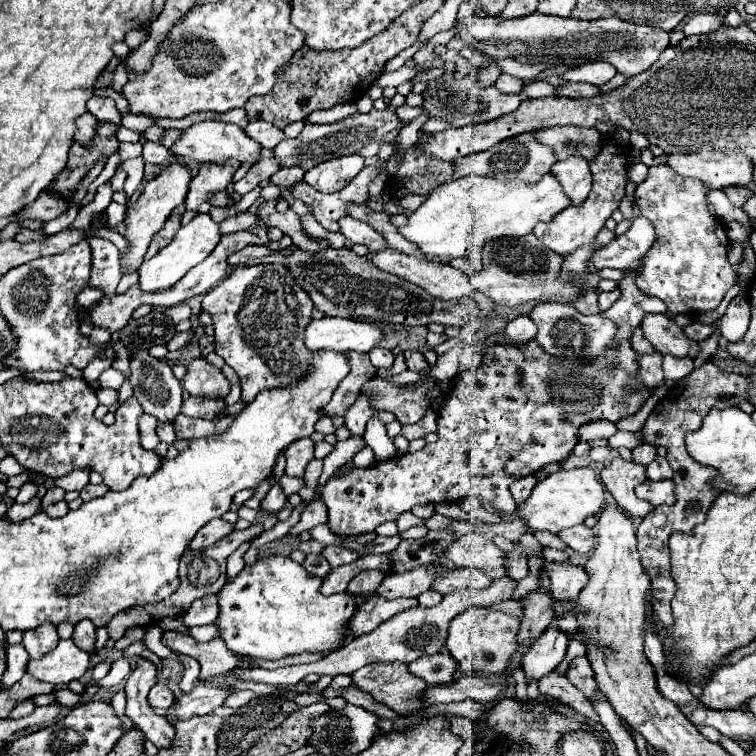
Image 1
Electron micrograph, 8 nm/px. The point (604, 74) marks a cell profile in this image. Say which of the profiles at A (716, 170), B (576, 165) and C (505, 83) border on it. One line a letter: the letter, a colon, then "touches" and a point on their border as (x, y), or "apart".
A: apart
B: apart
C: apart

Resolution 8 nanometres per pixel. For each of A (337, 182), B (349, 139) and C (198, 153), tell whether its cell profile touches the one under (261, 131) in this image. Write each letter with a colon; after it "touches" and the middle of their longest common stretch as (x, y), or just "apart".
A: apart
B: touches (279, 142)
C: touches (253, 138)

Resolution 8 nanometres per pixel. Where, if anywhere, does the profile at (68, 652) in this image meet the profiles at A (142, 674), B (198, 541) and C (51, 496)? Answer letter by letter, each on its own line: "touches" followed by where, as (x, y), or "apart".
A: apart
B: apart
C: apart

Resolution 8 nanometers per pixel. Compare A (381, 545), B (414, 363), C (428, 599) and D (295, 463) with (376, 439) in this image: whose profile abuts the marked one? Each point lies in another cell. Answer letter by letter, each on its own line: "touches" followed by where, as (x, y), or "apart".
A: apart
B: apart
C: apart
D: apart

